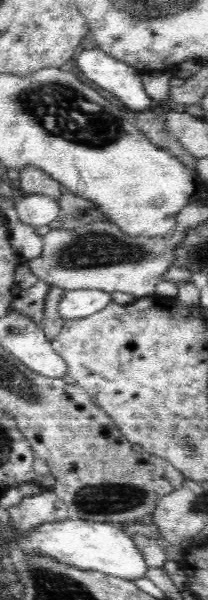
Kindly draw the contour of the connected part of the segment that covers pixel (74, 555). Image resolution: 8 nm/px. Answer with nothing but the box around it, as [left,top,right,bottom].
[20,519,148,579]

